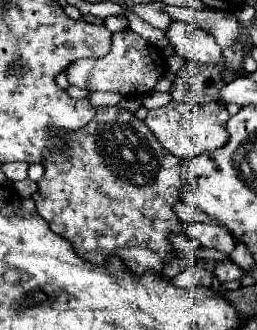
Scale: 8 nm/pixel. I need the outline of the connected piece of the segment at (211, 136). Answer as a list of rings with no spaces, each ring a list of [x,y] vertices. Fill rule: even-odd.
[[[170,100],[166,106],[150,110],[144,124],[156,134],[156,138],[168,152],[172,152],[174,156],[192,160],[194,156],[218,150],[228,142],[226,122],[230,116],[226,112],[226,106],[218,102],[208,102],[208,104],[210,104],[210,110],[208,106],[194,106],[194,104]]]

